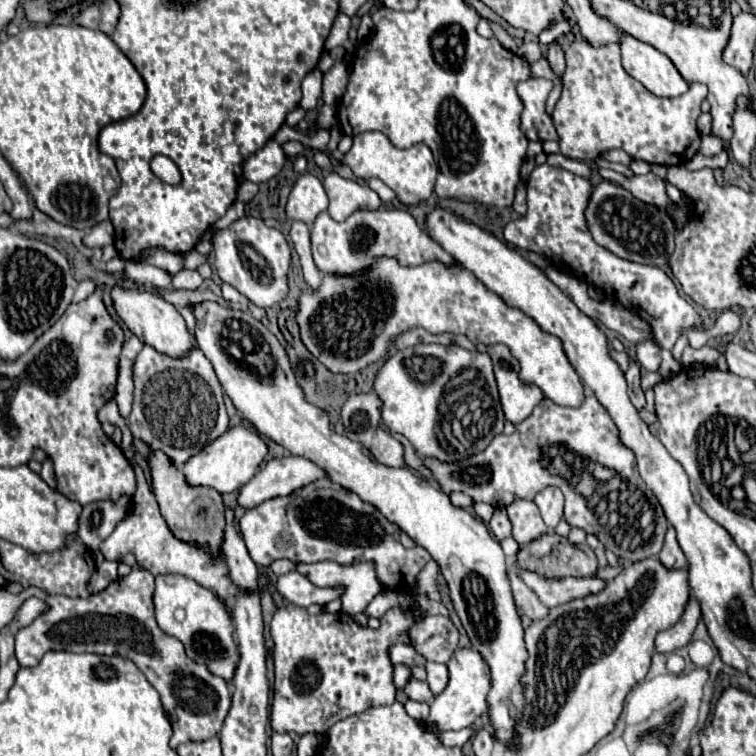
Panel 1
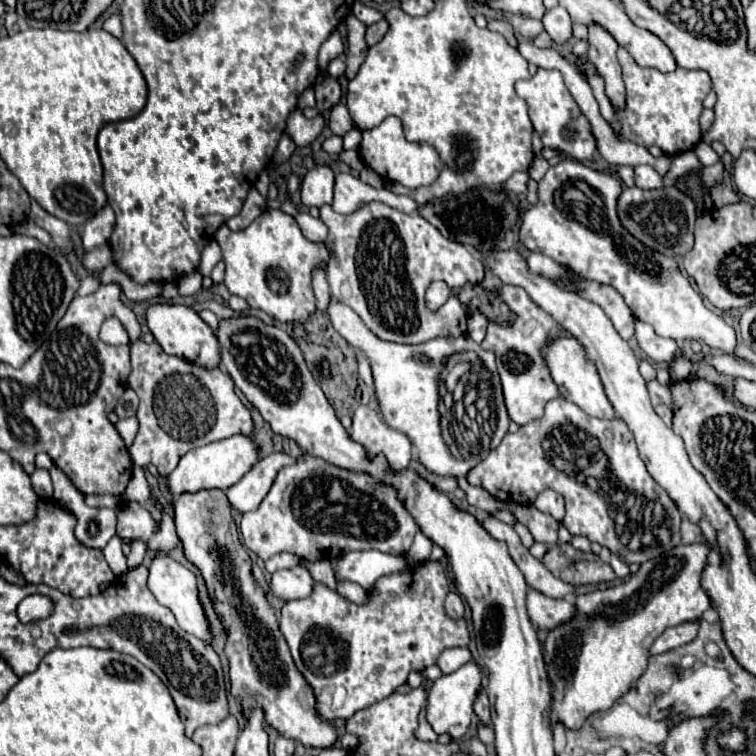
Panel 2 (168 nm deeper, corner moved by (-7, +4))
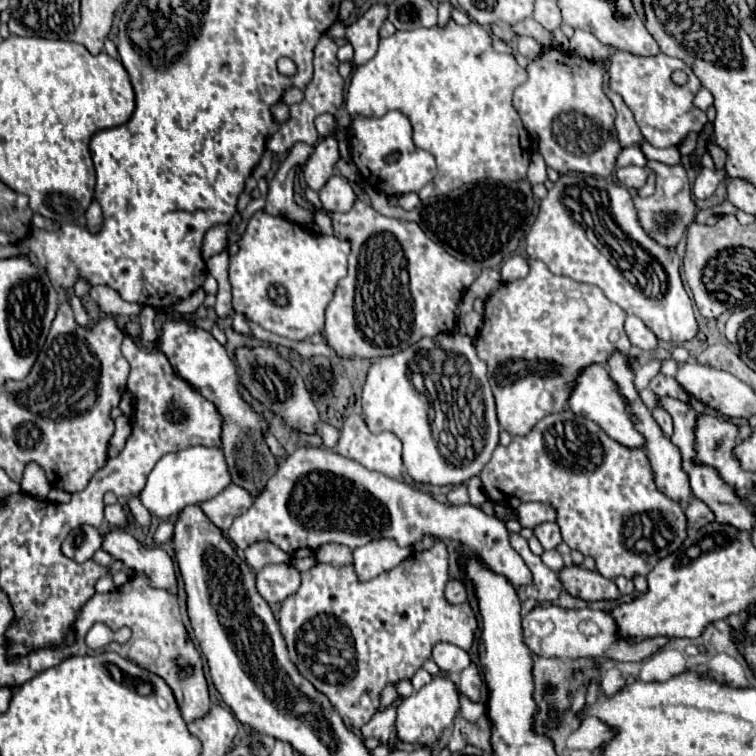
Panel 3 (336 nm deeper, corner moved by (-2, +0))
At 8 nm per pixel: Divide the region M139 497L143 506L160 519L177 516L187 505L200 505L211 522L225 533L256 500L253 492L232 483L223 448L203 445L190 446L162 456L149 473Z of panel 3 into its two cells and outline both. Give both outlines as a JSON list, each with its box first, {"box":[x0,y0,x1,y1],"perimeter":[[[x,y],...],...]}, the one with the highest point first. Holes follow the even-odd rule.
[{"box":[139,446,232,519],"perimeter":[[[190,446],[162,456],[149,473],[139,497],[143,506],[160,519],[177,516],[187,505],[211,500],[232,484],[231,474],[222,447]]]},{"box":[200,483,255,533],"perimeter":[[[232,483],[211,500],[201,503],[200,507],[215,526],[227,533],[235,519],[245,514],[255,500],[253,492]]]}]

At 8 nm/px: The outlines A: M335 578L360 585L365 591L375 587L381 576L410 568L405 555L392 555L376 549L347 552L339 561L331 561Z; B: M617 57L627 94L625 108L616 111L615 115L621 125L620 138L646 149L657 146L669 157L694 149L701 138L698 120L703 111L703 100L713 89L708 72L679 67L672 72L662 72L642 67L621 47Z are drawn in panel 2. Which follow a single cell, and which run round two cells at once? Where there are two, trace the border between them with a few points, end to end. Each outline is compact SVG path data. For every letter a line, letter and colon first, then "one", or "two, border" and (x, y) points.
A: one
B: one

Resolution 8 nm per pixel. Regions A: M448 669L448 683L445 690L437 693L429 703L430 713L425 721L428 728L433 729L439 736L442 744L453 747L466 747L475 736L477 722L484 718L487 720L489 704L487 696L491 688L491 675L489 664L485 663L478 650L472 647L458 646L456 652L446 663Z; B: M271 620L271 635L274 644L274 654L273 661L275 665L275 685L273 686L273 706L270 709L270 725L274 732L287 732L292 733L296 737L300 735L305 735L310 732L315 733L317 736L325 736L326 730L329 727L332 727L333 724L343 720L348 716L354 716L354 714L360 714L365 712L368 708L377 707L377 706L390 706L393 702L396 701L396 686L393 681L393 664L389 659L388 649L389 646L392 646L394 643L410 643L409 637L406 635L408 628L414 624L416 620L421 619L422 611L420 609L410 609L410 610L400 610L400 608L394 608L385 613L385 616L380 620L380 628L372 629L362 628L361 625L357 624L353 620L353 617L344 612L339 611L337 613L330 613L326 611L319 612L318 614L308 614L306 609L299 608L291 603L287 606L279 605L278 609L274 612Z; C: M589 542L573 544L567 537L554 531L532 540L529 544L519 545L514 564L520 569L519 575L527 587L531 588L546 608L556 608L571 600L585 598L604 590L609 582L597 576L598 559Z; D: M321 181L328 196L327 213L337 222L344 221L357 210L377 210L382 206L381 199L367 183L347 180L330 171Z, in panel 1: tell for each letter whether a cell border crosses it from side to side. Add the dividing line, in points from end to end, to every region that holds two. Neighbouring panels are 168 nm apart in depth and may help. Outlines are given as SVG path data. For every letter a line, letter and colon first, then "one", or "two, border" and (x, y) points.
A: two, border (474, 728), (467, 726), (454, 730), (446, 729), (437, 733)
B: one
C: two, border (520, 570), (535, 571), (540, 575), (554, 578), (596, 573)
D: one

